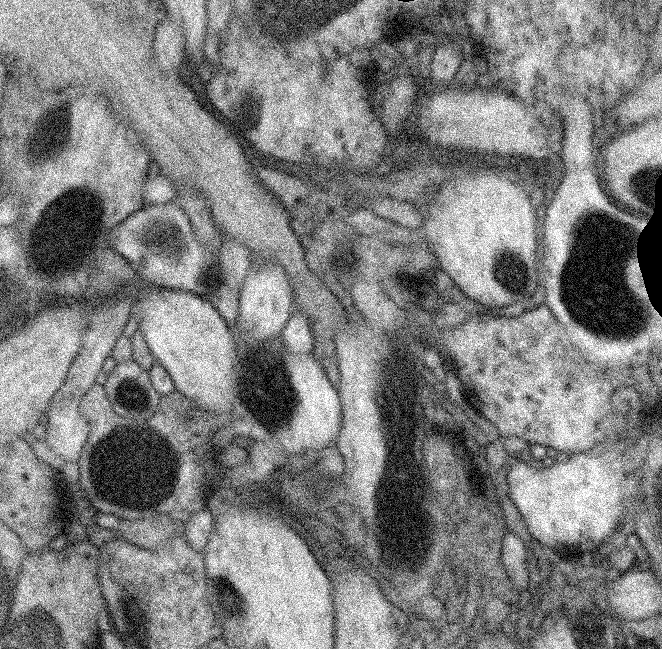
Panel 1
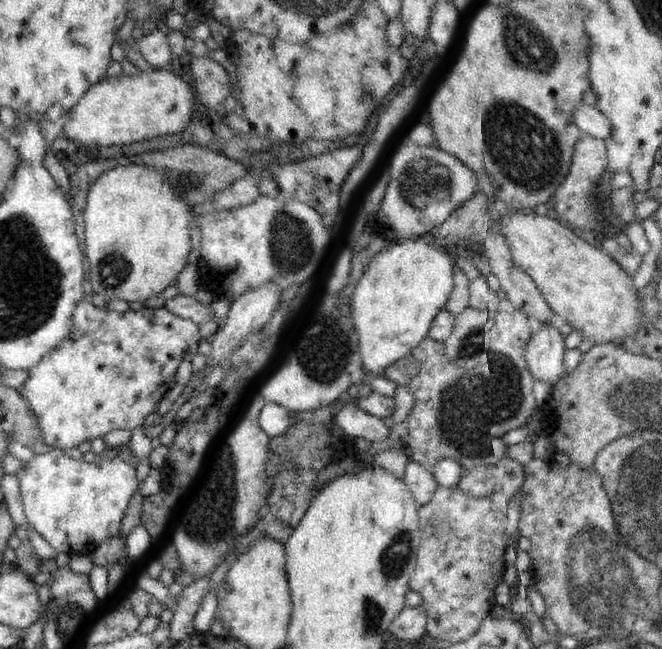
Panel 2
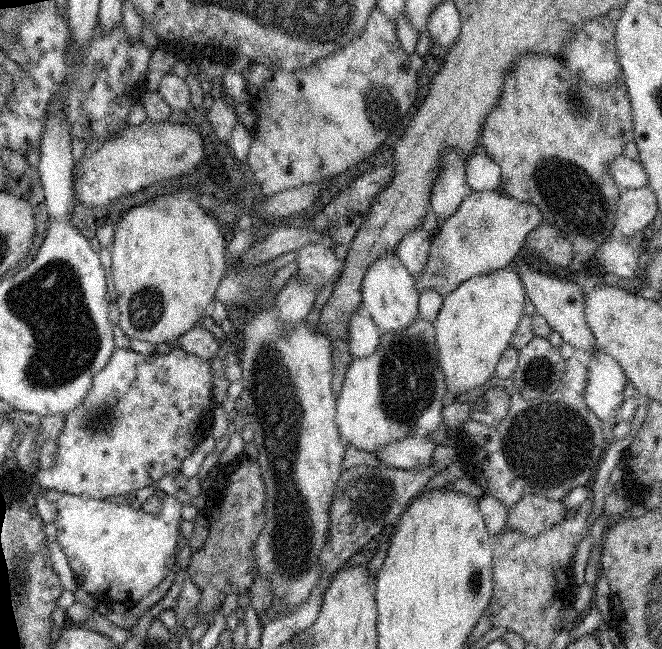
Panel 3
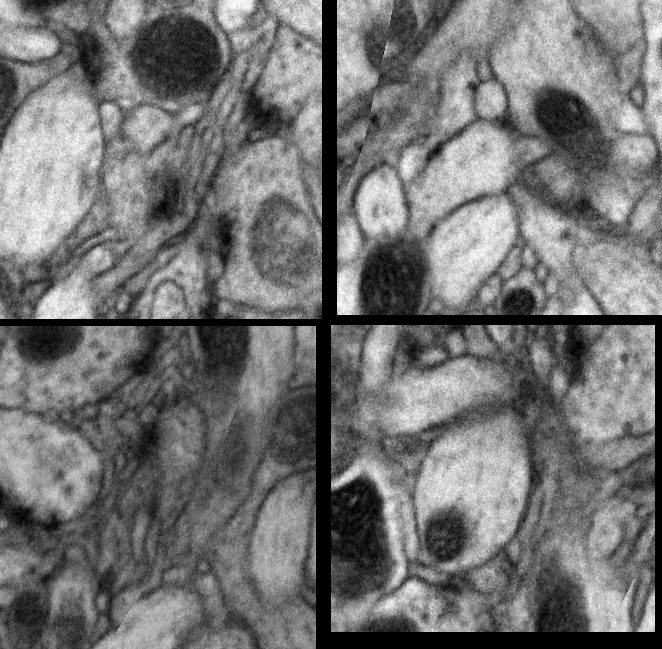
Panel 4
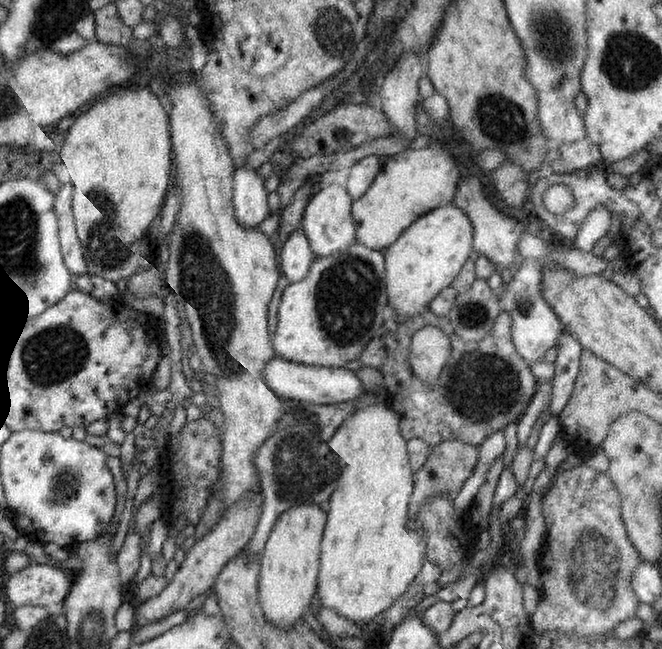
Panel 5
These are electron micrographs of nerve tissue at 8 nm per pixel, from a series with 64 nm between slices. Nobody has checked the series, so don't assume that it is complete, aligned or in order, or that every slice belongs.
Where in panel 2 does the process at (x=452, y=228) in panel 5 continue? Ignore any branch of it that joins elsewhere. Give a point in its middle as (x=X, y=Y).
(x=407, y=286)

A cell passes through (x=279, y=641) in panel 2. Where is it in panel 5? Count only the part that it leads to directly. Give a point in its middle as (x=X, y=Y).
(x=290, y=561)

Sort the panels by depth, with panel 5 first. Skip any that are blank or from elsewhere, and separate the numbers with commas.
5, 4, 3, 1, 2

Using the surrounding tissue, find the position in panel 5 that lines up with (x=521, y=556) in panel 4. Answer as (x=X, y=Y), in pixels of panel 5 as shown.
(x=164, y=240)

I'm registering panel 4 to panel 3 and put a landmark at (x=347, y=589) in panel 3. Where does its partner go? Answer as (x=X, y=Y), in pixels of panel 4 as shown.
(x=282, y=507)

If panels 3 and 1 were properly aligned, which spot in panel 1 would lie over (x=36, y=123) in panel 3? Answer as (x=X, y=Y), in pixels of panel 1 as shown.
(x=589, y=68)

